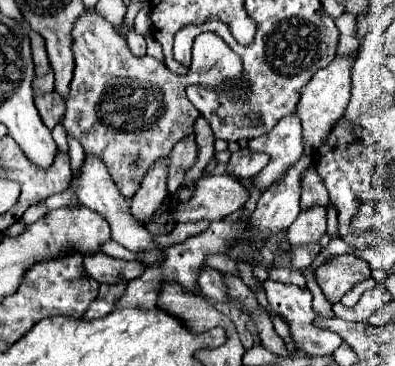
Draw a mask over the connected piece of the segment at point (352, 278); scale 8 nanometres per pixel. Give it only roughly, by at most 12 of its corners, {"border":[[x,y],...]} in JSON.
{"border":[[355,254],[319,266],[317,284],[335,304],[371,268]]}

